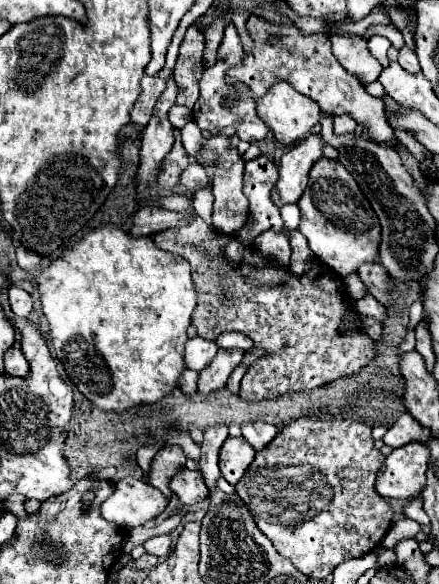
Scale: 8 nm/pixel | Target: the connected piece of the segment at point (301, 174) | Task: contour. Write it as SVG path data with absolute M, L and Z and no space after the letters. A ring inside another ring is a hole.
M307 135L281 157L279 179L271 191L271 199L277 207L299 201L303 189L309 183L311 165L323 157L323 145L325 141L321 135Z

